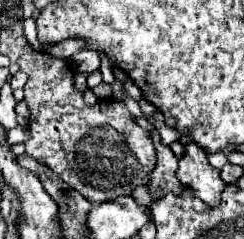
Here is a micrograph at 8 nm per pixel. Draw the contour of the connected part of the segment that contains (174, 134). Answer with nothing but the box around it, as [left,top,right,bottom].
[155,122,181,146]

